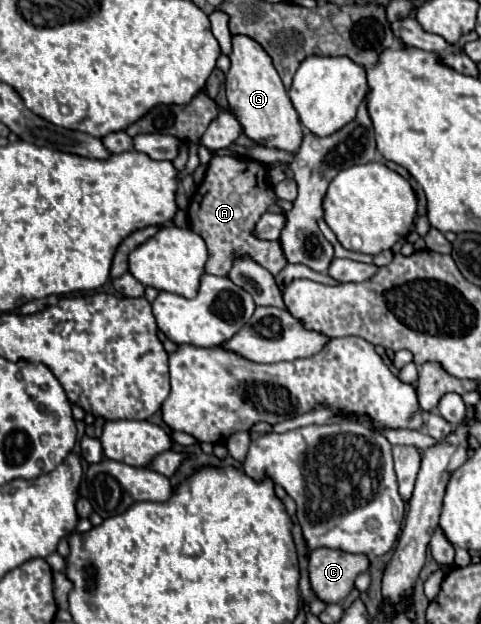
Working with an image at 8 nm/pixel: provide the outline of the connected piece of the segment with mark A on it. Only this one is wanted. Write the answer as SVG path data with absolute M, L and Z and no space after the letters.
M234 155L210 159L206 177L188 205L188 225L208 245L210 257L206 263L206 273L224 277L232 269L234 259L246 255L250 255L250 259L268 269L272 275L278 275L288 265L280 241L264 241L256 237L258 219L272 203L276 203L276 199L278 197L268 179L268 165Z

